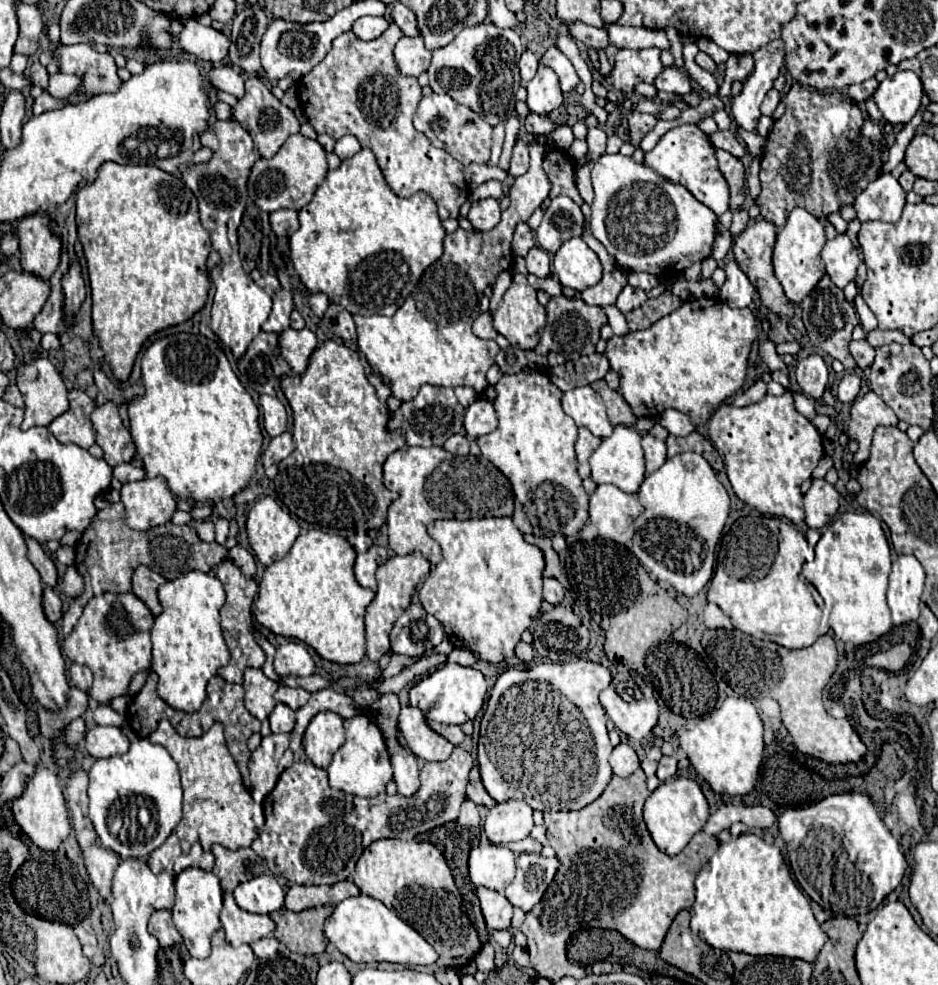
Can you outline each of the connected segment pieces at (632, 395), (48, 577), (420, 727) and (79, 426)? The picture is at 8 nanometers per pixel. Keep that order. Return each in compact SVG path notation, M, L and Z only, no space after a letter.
M696 299L682 303L680 309L656 321L644 331L630 331L624 337L612 337L606 345L604 355L610 361L610 368L620 375L618 393L628 401L636 417L658 419L666 409L678 409L690 417L694 425L706 423L716 407L734 395L746 377L748 353L752 341L756 339L756 323L750 309L732 309L722 301L714 299Z
M26 539L26 543L28 543L28 557L30 557L32 565L38 569L38 573L42 577L42 583L46 583L48 587L54 589L56 581L58 581L54 561L46 555L46 551L42 549L42 545L36 539Z
M410 705L402 707L402 711L400 711L398 729L404 735L412 753L424 761L440 763L442 759L448 759L454 749L454 745L450 741L446 741L442 735L434 733L426 725L424 713Z
M80 389L70 391L70 409L56 417L48 431L58 439L58 443L74 443L82 449L88 449L94 443L94 427L90 415L96 403Z

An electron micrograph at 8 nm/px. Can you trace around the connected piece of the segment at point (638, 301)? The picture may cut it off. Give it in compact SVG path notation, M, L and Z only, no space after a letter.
M626 285L626 287L622 289L618 301L616 301L616 307L618 307L622 313L626 313L626 311L630 311L630 309L638 309L644 301L648 301L648 295L646 295L642 289L636 289L636 287Z

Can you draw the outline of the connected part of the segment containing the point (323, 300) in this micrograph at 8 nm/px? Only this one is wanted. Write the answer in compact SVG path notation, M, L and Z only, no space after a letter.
M314 293L314 295L310 297L310 303L314 303L314 313L316 313L318 317L322 317L324 311L326 311L326 307L328 307L328 303L330 303L330 299L328 299L326 293Z

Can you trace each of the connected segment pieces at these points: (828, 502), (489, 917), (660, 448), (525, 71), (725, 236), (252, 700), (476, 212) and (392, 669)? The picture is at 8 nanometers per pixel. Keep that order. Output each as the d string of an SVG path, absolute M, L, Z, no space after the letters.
M812 479L812 487L804 495L804 509L810 529L826 527L838 511L838 491L824 479Z
M486 887L476 889L480 907L488 929L508 929L512 919L512 903L500 891L490 891Z
M646 435L642 439L642 447L646 453L646 473L654 473L666 461L666 443L654 439L652 435Z
M524 51L520 61L518 61L518 69L520 69L520 77L522 77L522 83L528 83L534 75L536 75L536 69L538 69L538 57L532 53L532 51Z
M728 229L726 231L718 231L716 239L714 239L714 245L712 245L710 257L714 257L716 261L724 261L726 253L730 251L730 247L732 247L732 233Z
M246 669L244 671L244 691L246 691L244 705L250 711L250 715L264 721L276 705L274 701L276 689L278 689L278 683L270 681L262 673L262 669Z
M492 197L474 201L470 211L468 211L468 221L478 231L490 231L490 229L494 229L498 225L498 219L500 219L500 205Z
M392 655L392 661L390 665L382 671L382 679L388 679L388 677L394 677L398 675L400 671L404 671L406 667L412 667L420 657L406 657L406 655Z

